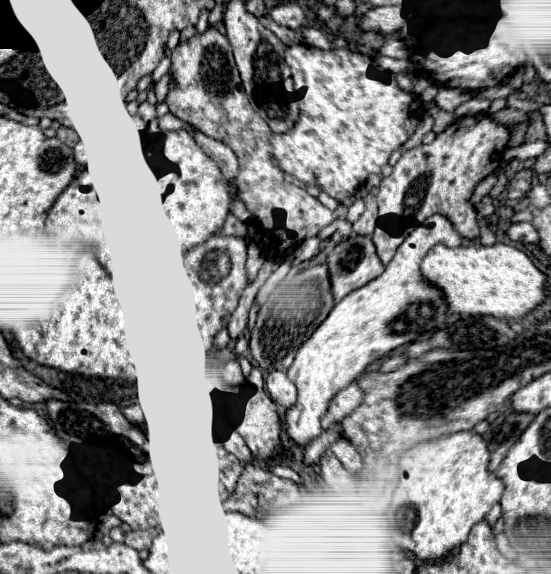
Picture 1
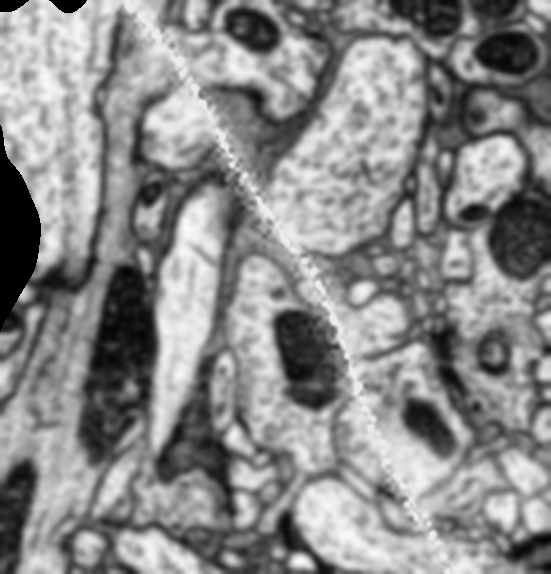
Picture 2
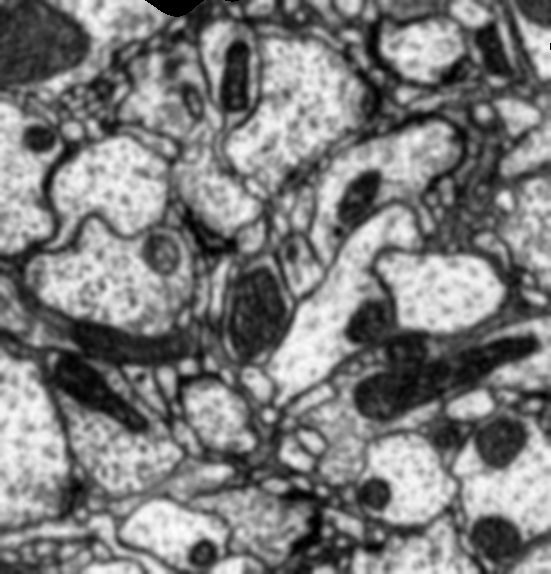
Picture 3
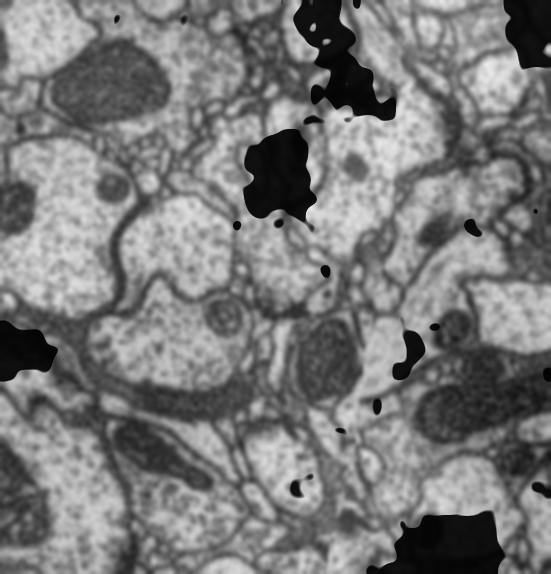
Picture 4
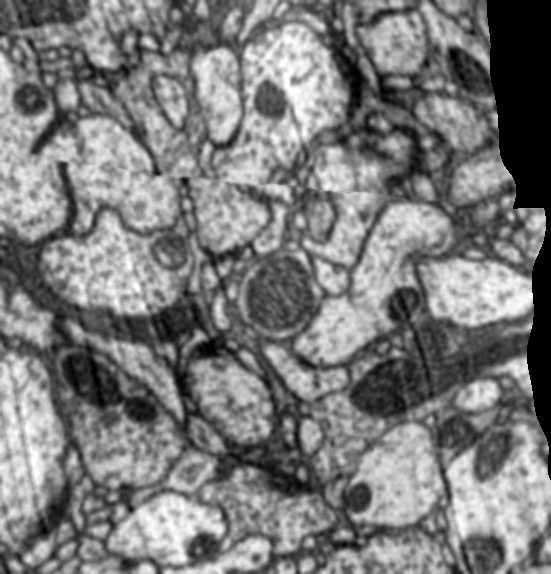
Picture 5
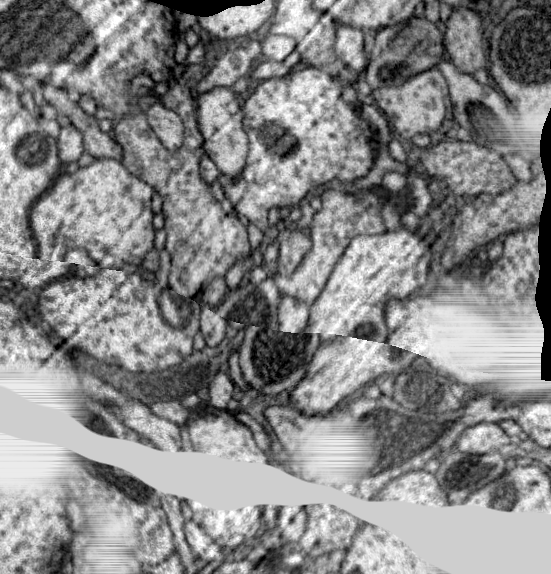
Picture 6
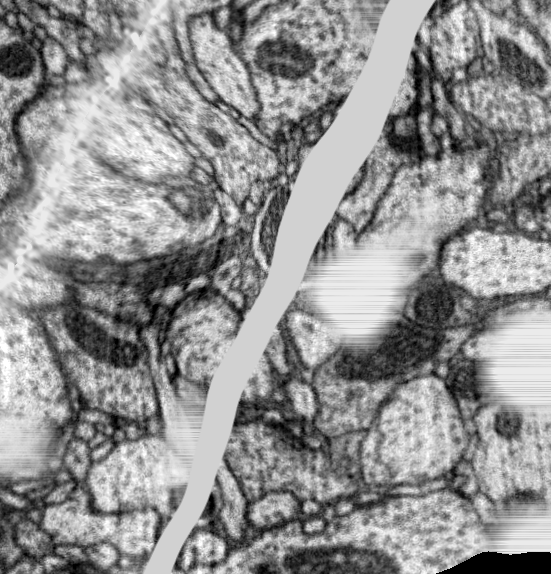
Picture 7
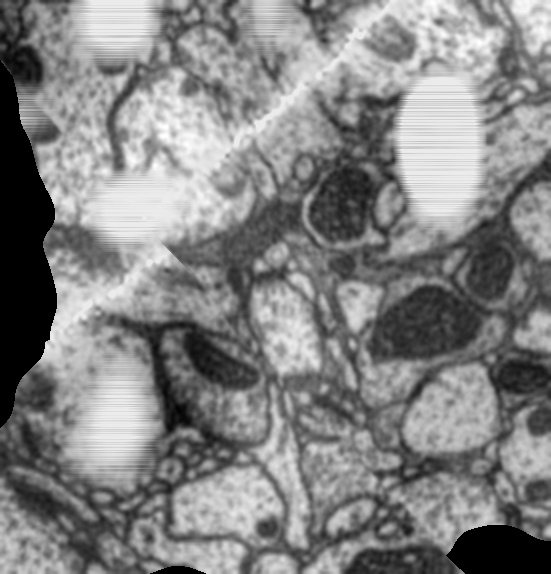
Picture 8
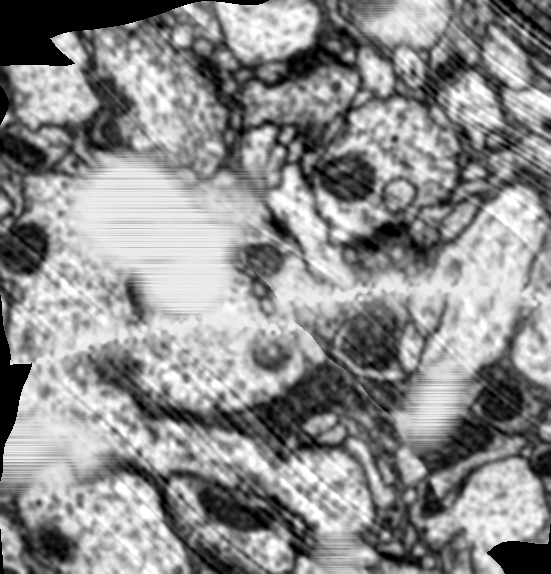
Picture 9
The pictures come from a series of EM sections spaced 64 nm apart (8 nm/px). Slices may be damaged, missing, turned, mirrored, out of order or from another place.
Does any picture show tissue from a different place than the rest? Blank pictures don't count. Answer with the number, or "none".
2

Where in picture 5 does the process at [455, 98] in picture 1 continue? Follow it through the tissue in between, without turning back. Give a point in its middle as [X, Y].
[397, 83]

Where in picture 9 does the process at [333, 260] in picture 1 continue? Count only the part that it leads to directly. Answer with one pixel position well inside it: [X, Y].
[412, 346]

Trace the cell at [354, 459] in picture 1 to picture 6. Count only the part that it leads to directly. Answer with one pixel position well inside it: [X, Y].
[293, 520]

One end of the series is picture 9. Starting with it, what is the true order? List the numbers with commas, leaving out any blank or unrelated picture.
9, 8, 7, 6, 5, 4, 3, 1

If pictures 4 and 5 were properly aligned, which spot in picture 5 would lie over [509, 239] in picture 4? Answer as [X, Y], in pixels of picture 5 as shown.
[445, 217]

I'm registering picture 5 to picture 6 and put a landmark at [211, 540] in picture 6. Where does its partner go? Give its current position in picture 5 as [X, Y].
[223, 437]

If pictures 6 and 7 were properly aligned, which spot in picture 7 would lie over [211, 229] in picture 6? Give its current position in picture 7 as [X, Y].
[241, 151]

